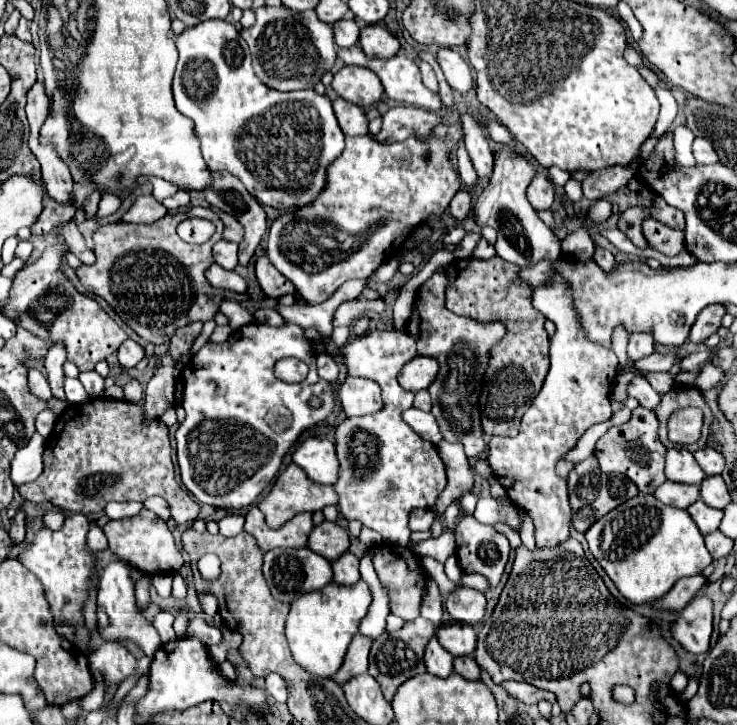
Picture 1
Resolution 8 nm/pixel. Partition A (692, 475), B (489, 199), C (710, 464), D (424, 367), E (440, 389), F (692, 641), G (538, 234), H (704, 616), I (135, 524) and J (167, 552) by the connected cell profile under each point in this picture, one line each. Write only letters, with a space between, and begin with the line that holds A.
A
B G
C
D
E
F H
I J

